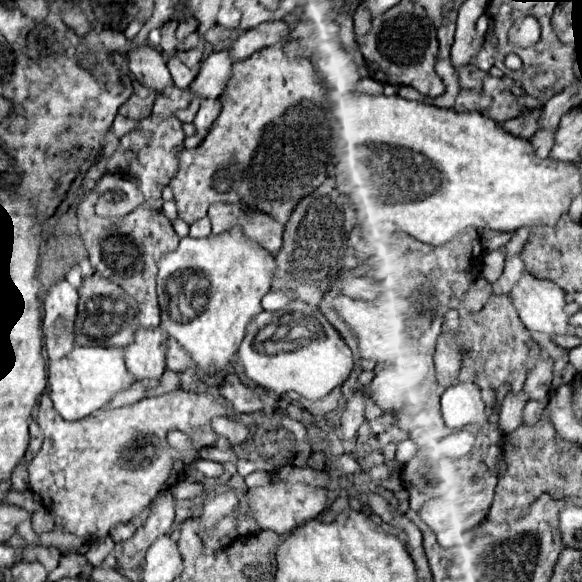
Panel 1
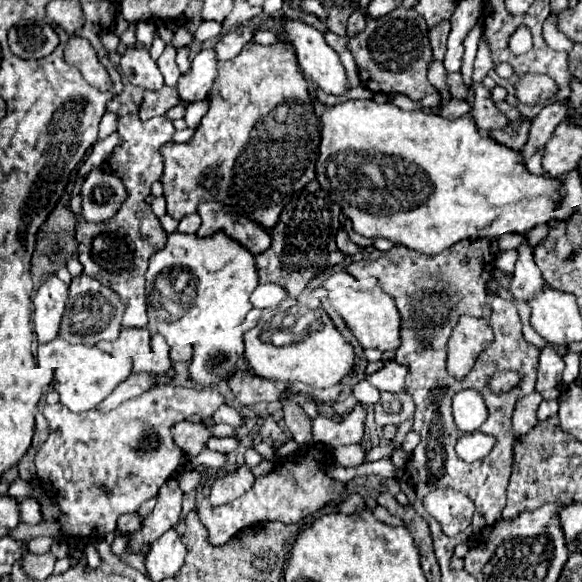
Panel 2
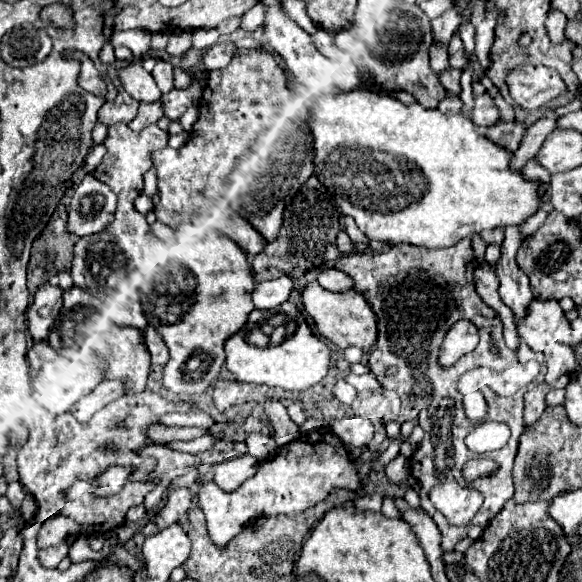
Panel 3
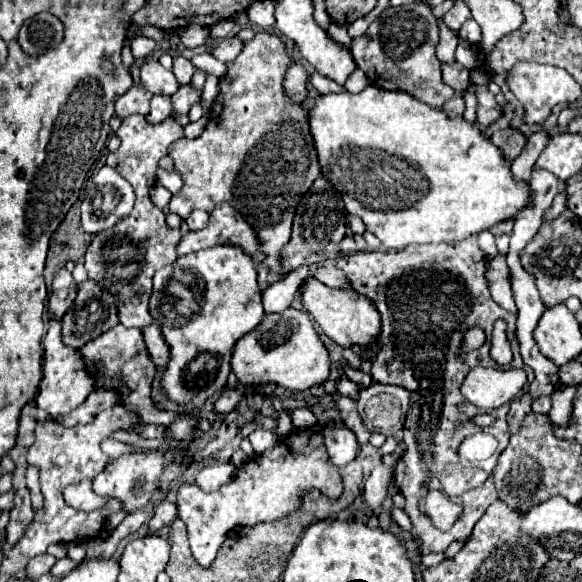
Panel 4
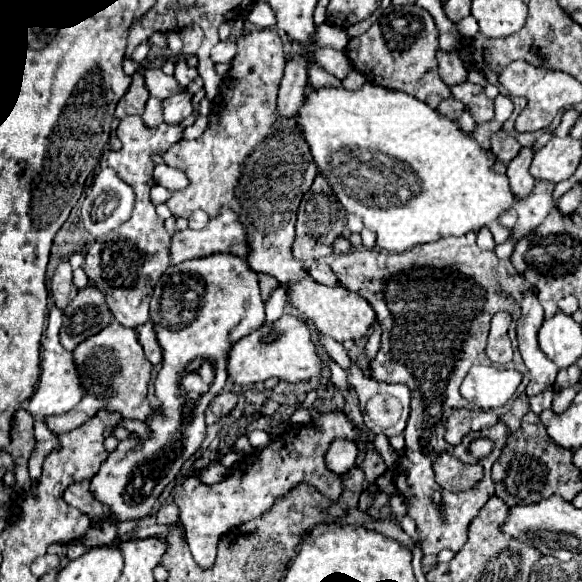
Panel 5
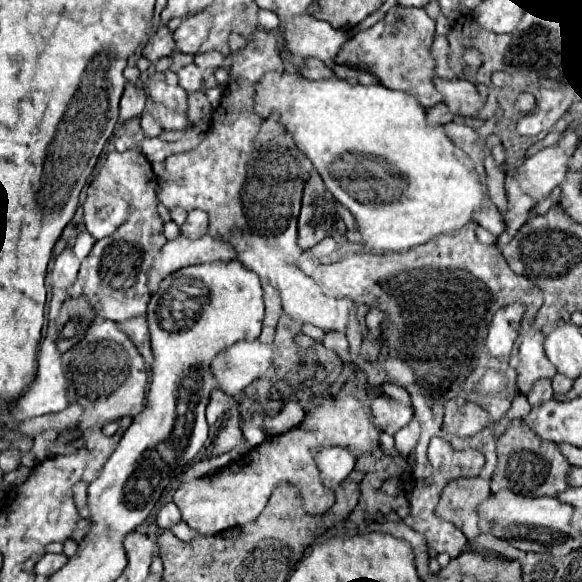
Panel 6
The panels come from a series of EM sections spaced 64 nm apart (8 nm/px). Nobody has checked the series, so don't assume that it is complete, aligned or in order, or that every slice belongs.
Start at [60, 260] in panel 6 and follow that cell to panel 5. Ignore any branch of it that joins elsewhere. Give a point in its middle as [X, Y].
[63, 291]

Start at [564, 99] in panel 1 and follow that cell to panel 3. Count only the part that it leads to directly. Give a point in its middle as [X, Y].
[530, 147]

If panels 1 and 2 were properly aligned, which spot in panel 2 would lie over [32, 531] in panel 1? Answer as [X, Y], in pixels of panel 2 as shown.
[39, 522]

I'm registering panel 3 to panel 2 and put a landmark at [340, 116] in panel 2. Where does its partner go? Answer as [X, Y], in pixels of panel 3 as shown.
[340, 112]

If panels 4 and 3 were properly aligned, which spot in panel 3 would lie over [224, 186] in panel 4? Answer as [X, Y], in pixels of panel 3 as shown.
[211, 198]

